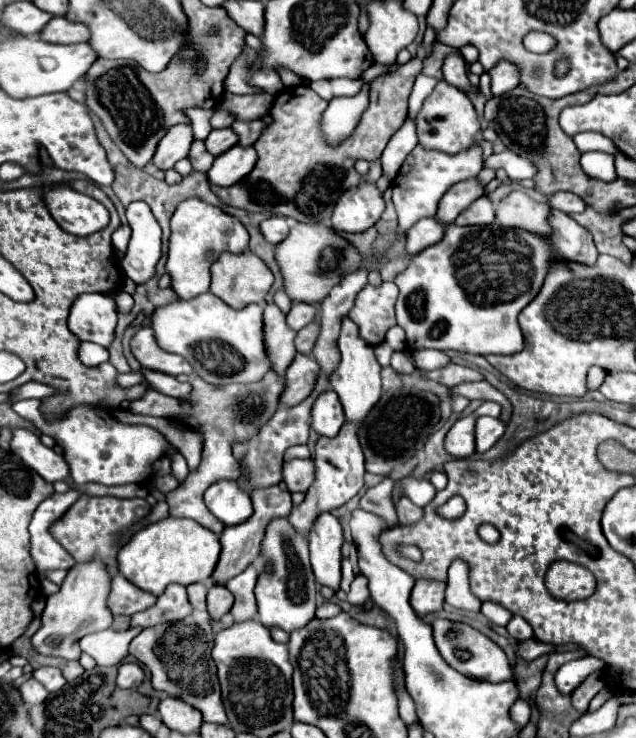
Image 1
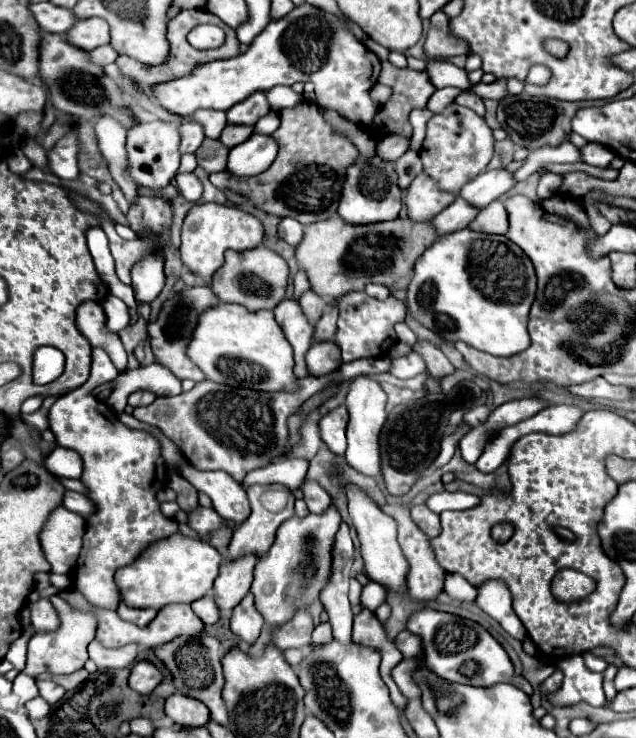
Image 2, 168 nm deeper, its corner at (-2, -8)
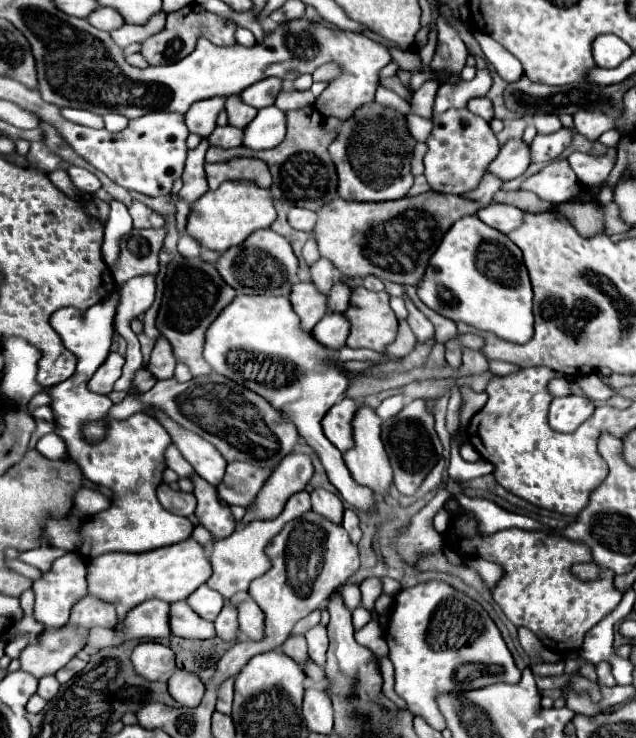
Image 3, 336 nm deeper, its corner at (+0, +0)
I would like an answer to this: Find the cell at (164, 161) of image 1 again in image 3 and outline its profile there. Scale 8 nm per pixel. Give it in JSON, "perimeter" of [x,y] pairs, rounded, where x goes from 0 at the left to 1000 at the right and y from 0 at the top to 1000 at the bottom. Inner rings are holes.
{"perimeter":[[[325,134],[325,140],[307,140],[291,156],[297,180],[307,180],[313,186],[332,183],[332,178],[338,175],[341,153],[351,148],[351,140],[354,134]]]}

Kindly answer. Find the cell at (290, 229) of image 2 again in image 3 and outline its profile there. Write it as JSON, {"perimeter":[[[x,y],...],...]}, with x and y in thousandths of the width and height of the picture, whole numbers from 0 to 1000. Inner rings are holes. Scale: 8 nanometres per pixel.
{"perimeter":[[[461,280],[454,289],[451,289],[451,299],[461,310],[470,310],[470,313],[489,313],[492,305],[495,305],[495,289],[492,286],[483,286],[483,283],[470,283],[470,280]]]}

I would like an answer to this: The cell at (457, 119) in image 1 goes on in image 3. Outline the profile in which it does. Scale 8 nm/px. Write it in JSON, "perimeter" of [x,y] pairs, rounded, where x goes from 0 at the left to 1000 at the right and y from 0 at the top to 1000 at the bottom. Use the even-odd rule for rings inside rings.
{"perimeter":[[[734,145],[728,148],[706,148],[693,156],[681,159],[681,175],[671,188],[671,207],[668,207],[668,240],[681,259],[687,262],[734,262],[750,253],[753,243],[763,237],[766,224],[785,207],[785,191],[772,178],[763,161],[744,156]]]}

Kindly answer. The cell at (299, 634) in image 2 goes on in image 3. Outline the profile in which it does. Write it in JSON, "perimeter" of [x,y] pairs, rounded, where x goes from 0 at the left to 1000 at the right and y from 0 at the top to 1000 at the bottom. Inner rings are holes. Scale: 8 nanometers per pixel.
{"perimeter":[[[454,860],[448,866],[448,871],[442,874],[442,882],[448,888],[454,888],[458,893],[464,893],[467,898],[480,898],[486,893],[486,888],[483,888],[483,871],[480,871],[476,860]]]}

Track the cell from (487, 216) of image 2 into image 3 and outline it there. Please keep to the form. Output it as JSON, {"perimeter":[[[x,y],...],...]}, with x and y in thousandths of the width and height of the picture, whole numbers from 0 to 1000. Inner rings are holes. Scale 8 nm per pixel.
{"perimeter":[[[772,275],[766,280],[756,280],[747,291],[759,302],[766,302],[766,305],[791,313],[791,316],[800,316],[810,308],[816,308],[819,294],[822,294],[822,286],[816,286],[807,278],[794,278],[794,275]]]}

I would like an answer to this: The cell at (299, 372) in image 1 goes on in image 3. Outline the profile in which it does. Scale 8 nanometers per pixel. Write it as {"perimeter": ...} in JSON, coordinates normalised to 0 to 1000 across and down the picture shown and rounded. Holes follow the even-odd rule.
{"perimeter":[[[514,424],[492,446],[489,451],[495,457],[498,465],[505,465],[514,473],[536,473],[542,470],[542,459],[549,454],[549,443],[546,443],[546,432],[539,432],[539,427],[527,427],[527,424]]]}

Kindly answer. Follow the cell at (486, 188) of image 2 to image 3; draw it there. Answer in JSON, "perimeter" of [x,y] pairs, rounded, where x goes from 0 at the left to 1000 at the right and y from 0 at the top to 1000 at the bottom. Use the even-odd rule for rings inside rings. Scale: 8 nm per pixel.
{"perimeter":[[[797,191],[785,210],[769,221],[766,234],[781,237],[788,245],[803,245],[825,234],[832,224],[832,196],[816,191]]]}

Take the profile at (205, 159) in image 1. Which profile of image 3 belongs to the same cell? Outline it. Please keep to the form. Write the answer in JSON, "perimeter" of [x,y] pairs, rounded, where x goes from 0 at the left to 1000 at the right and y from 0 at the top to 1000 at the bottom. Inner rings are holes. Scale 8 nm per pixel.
{"perimeter":[[[338,172],[338,178],[325,186],[332,199],[347,199],[347,202],[363,202],[363,199],[376,199],[379,188],[382,188],[382,175],[369,175],[369,172]]]}

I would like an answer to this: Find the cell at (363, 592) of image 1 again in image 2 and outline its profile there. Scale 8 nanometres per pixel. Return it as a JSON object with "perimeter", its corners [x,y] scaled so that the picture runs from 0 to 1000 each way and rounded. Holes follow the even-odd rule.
{"perimeter":[[[571,825],[564,833],[558,833],[555,839],[555,869],[564,874],[577,874],[586,877],[590,882],[599,885],[602,896],[599,896],[599,917],[608,925],[612,936],[615,936],[615,947],[627,961],[637,961],[640,947],[631,942],[627,931],[621,928],[618,917],[615,917],[615,907],[634,893],[631,882],[621,877],[621,871],[608,863],[602,847],[596,844],[596,839],[580,828]]]}

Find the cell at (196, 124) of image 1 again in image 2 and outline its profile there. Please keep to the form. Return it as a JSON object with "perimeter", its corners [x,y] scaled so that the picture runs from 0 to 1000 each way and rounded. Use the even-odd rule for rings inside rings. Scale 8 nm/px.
{"perimeter":[[[313,148],[307,150],[297,161],[313,161],[316,169],[322,172],[322,183],[341,188],[347,183],[354,169],[357,169],[357,159],[351,150],[335,150],[335,148]]]}

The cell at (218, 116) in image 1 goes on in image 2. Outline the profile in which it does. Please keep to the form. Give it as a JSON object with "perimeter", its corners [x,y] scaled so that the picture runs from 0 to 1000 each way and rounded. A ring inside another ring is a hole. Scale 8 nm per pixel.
{"perimeter":[[[398,126],[382,140],[366,142],[357,150],[357,164],[369,169],[401,169],[410,159],[417,159],[426,150],[423,137],[417,134],[417,126]]]}

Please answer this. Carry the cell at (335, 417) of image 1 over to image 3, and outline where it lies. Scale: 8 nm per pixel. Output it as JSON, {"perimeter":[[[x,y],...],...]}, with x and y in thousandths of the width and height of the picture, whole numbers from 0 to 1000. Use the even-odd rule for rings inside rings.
{"perimeter":[[[539,538],[533,546],[527,546],[514,562],[508,565],[508,584],[511,592],[517,595],[535,611],[541,614],[557,603],[555,581],[552,581],[552,568],[561,554],[561,543]]]}

